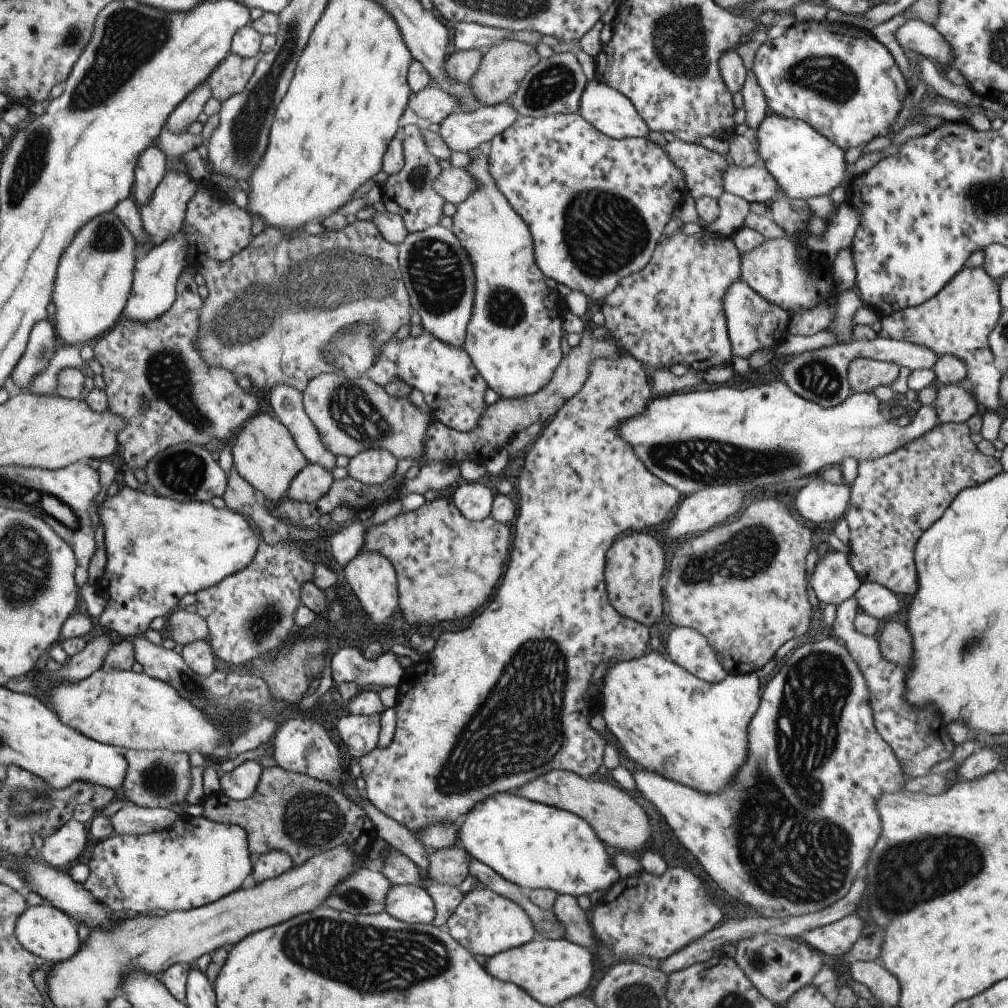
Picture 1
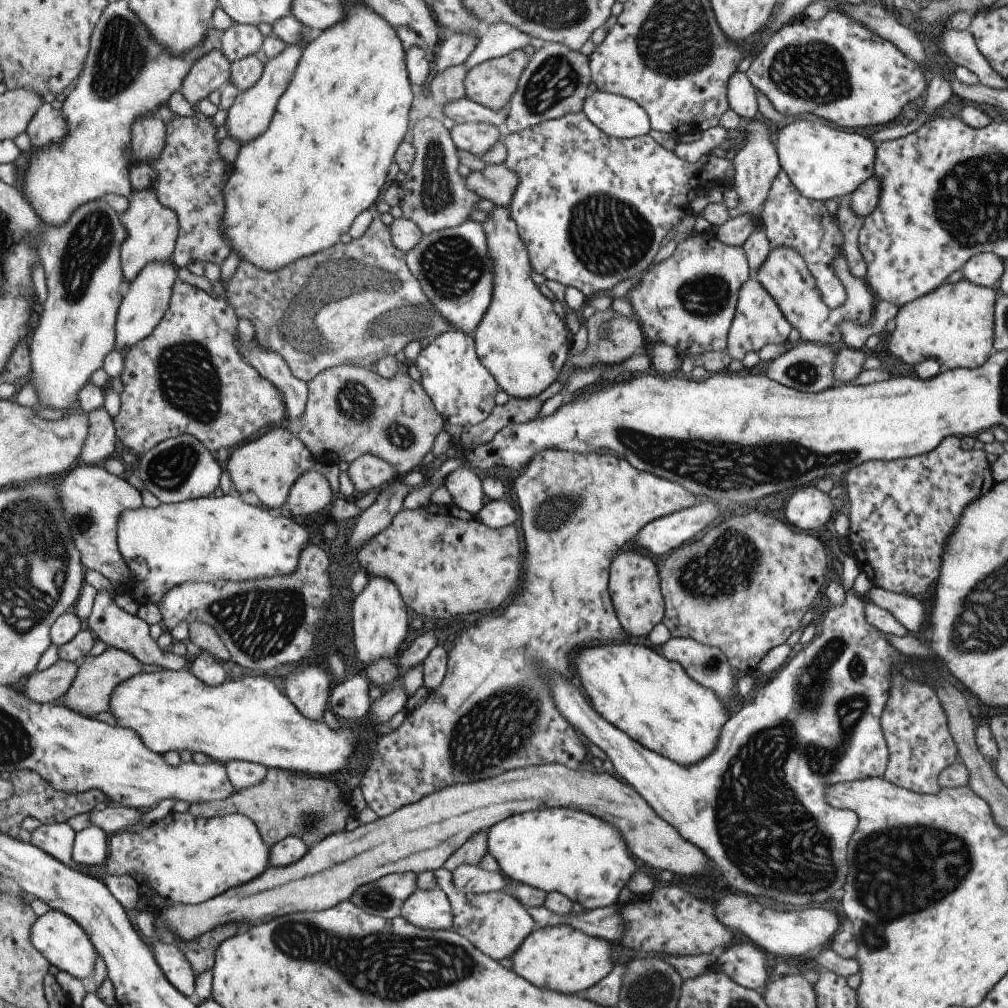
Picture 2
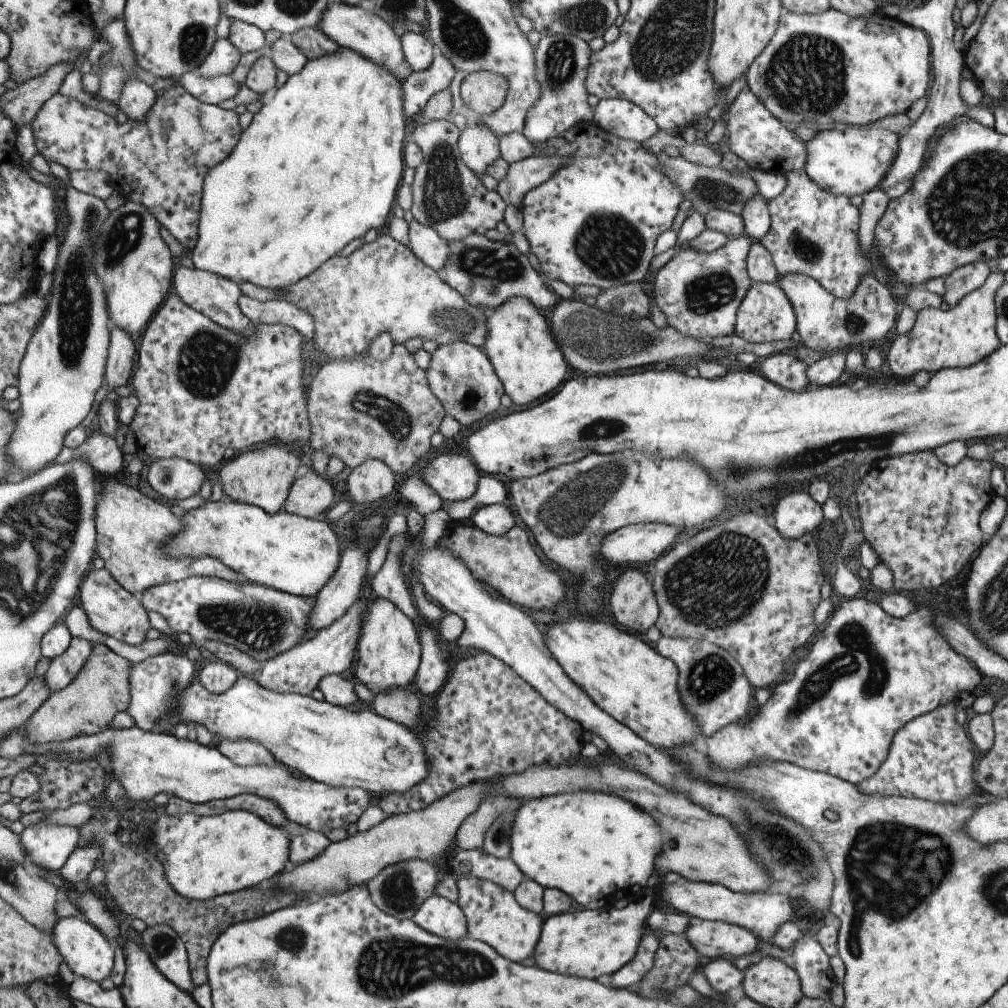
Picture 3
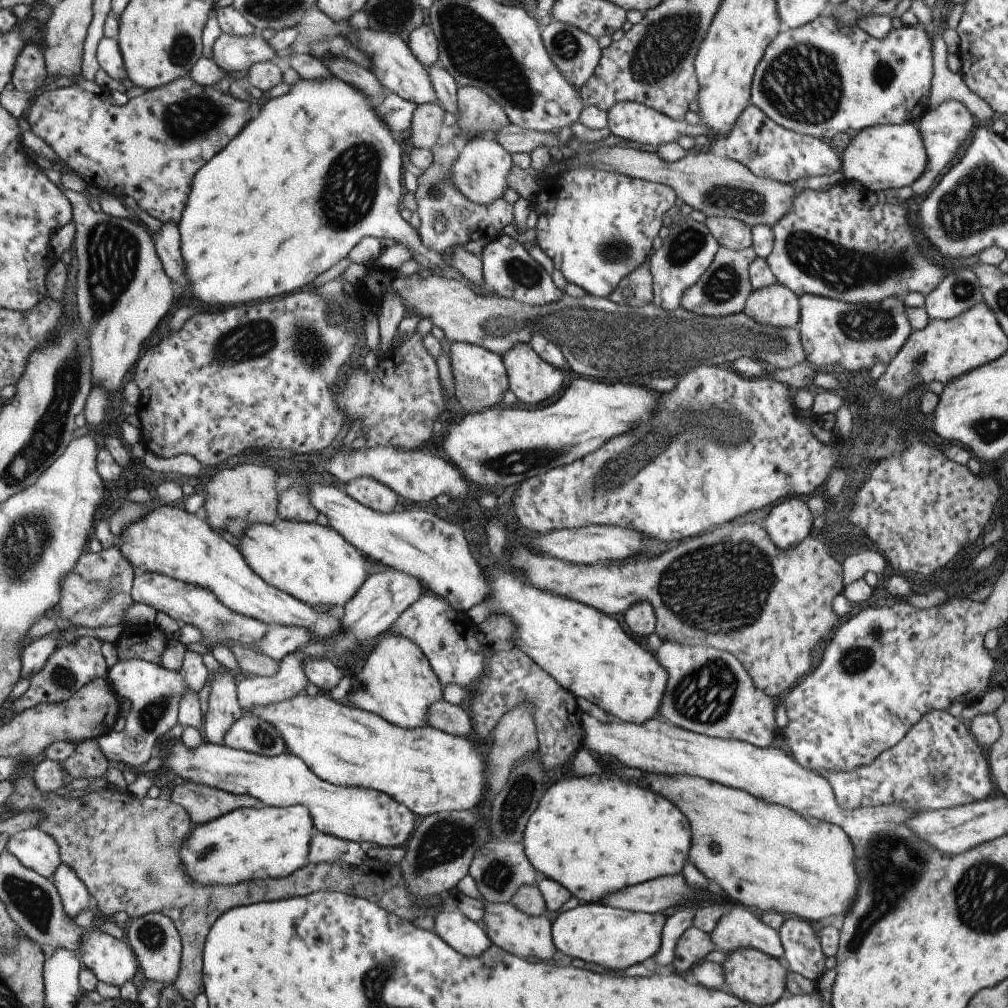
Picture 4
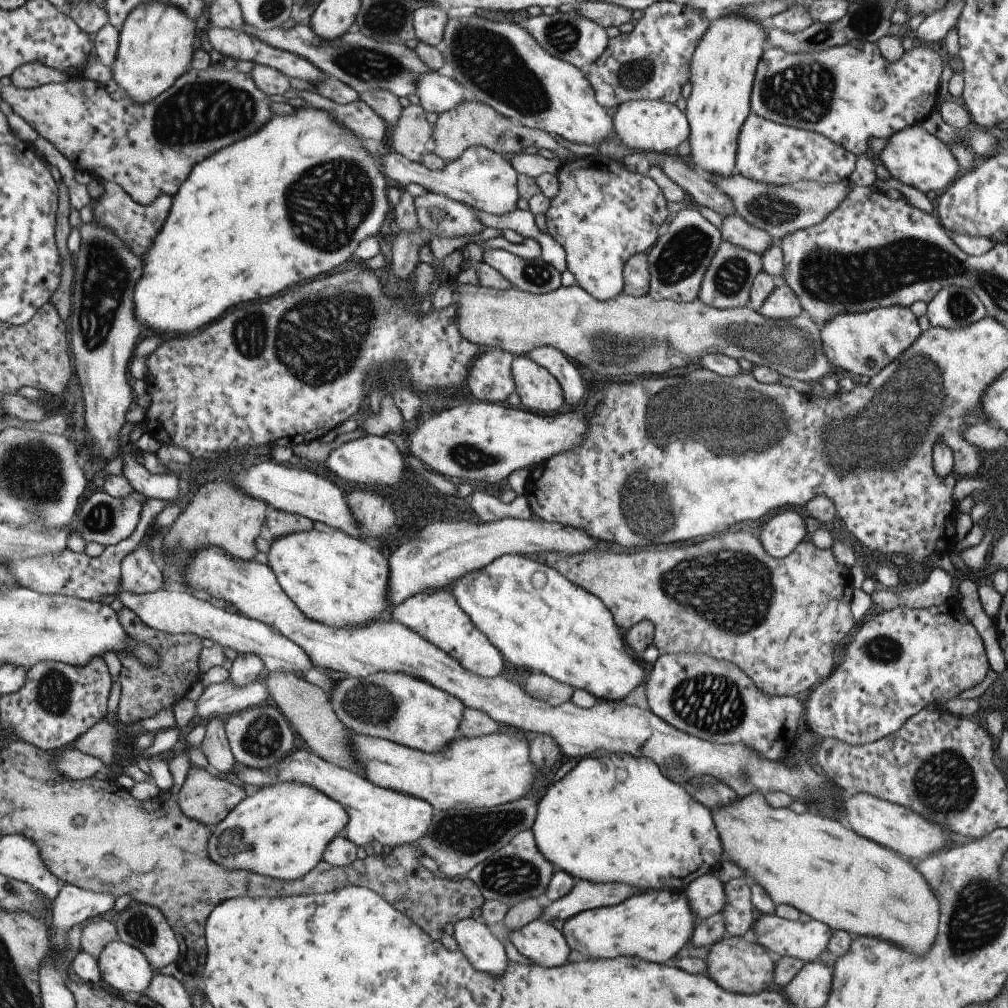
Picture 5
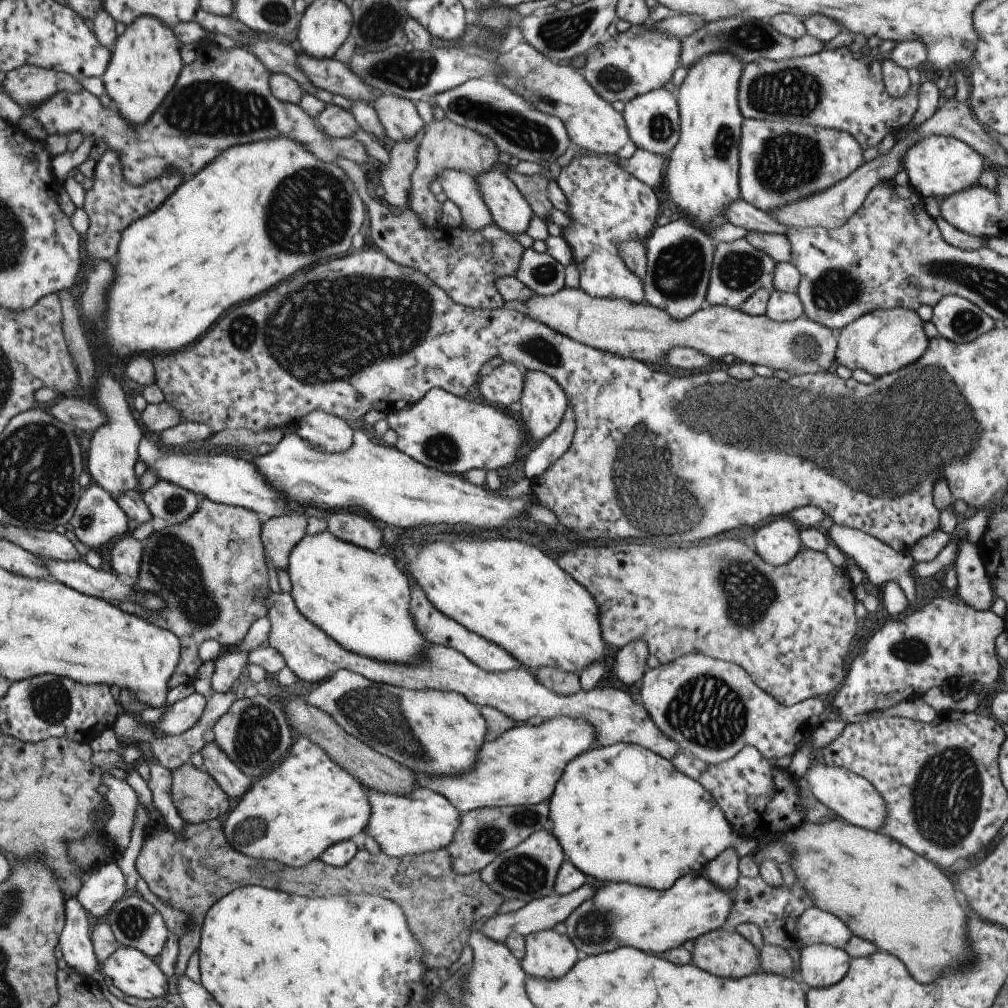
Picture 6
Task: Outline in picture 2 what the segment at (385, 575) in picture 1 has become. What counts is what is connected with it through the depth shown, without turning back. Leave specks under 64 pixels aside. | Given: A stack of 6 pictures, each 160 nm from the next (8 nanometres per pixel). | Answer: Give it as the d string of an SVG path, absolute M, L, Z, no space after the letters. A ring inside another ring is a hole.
M367 574L365 586L355 595L352 604L352 634L356 658L362 663L363 670L367 663L385 657L396 660L400 655L399 646L407 634L407 610L404 600L393 582L388 578Z

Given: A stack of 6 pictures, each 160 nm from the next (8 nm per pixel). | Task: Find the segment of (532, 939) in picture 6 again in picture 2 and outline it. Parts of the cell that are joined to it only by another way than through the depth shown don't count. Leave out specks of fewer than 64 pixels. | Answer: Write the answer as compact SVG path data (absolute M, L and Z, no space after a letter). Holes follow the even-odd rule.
M443 867L434 869L436 886L447 897L452 912L450 929L468 940L477 950L493 960L501 960L511 956L511 953L521 944L521 941L534 929L533 920L526 908L515 898L505 892L485 891L484 893L462 893L452 885L452 876Z

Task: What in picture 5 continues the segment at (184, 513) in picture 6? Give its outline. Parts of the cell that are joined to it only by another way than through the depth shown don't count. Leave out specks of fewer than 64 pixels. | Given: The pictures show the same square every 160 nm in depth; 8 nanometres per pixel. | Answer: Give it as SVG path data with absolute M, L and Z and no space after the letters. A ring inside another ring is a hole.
M123 455L121 474L127 479L133 491L144 494L149 499L172 502L177 496L178 478L171 474L154 475L135 460L133 455Z

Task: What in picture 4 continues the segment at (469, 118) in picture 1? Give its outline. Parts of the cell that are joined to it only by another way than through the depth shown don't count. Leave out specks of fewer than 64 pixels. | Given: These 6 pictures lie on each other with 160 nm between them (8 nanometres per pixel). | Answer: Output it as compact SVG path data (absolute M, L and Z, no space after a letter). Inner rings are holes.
M481 134L471 137L461 148L450 168L450 182L458 191L477 204L489 204L497 200L508 187L508 170L512 165L510 154L491 136Z

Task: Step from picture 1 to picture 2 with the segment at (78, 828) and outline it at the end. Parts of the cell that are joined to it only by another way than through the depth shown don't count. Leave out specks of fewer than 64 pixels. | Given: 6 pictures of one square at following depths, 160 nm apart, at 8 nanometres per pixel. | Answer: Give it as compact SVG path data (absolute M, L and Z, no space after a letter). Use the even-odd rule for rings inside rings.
M66 822L43 824L30 833L29 843L66 865L72 859L74 836L73 829Z

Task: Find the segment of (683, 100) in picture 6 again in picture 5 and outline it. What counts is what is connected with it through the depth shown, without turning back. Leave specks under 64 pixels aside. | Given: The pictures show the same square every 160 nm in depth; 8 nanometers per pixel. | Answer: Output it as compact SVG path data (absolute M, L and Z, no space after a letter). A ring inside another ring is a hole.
M725 14L711 20L707 30L699 39L693 51L690 62L689 82L691 93L686 100L686 116L689 134L688 142L691 148L687 161L709 175L727 176L734 172L734 156L736 151L736 140L743 121L750 113L750 90L752 80L762 55L764 43L766 42L766 28L771 24L764 20L757 22L743 14Z

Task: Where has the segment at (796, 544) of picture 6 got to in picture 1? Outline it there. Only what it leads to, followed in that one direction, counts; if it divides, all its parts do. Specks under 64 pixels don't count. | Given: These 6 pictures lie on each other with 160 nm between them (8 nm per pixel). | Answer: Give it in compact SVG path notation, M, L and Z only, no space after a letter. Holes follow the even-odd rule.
M816 477L797 492L795 506L803 522L837 522L844 516L849 495L845 482L831 484Z

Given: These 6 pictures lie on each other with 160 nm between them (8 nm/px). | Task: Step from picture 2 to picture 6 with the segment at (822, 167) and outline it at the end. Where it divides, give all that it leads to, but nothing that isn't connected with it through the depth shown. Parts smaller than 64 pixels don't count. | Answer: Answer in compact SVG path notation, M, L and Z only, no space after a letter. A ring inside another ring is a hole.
M943 135L923 137L912 144L902 154L900 170L907 175L908 184L911 185L922 198L933 196L949 196L954 192L961 192L967 187L979 185L978 175L981 174L982 158L968 144L960 140Z

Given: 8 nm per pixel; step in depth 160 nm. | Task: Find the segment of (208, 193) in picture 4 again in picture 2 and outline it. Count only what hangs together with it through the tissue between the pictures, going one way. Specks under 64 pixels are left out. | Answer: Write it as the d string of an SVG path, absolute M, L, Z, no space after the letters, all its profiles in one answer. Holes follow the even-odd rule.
M345 2L342 9L344 10L342 21L315 33L303 47L294 75L278 98L265 132L239 147L234 162L230 165L230 175L223 191L223 232L230 244L230 250L237 251L240 260L253 263L262 271L280 271L281 267L287 267L289 263L326 249L339 241L341 234L348 232L353 219L360 212L369 210L371 204L380 198L379 190L385 182L387 168L394 160L394 152L402 142L403 134L407 130L407 112L409 112L409 105L411 104L411 89L409 89L410 82L404 61L404 46L389 24L374 10L367 8L365 4Z

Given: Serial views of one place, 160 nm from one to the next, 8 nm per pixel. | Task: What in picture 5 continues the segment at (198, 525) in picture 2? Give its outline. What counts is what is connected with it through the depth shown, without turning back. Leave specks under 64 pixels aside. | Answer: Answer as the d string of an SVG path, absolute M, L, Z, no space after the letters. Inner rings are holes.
M314 529L295 531L268 539L266 565L273 571L289 600L307 618L333 625L368 625L391 611L385 600L387 591L387 556L375 545L355 539L340 530L321 532Z

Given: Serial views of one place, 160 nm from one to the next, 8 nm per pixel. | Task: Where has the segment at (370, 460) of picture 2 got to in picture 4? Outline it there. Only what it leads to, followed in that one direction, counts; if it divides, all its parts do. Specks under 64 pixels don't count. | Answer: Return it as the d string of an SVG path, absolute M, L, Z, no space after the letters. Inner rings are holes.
M366 476L347 481L344 493L360 505L382 513L390 513L397 502L396 494L387 485Z

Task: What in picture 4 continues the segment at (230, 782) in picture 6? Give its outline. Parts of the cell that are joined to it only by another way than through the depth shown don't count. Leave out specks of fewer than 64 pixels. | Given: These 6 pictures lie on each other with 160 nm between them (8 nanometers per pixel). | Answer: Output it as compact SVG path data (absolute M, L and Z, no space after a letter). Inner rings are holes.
M219 668L211 677L209 684L209 695L207 698L207 712L205 712L205 720L203 720L201 736L202 740L210 743L222 744L221 739L223 733L229 728L229 725L242 716L239 703L236 697L236 672Z

